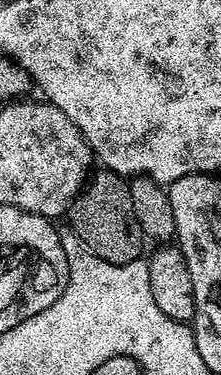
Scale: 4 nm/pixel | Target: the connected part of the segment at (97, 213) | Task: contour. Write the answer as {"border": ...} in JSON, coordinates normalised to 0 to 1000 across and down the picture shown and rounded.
{"border":[[[434,453],[412,461],[367,515],[326,536],[299,568],[321,616],[443,688],[502,704],[584,704],[656,680],[661,632],[606,581],[606,539],[588,528],[588,488],[525,459]]]}

